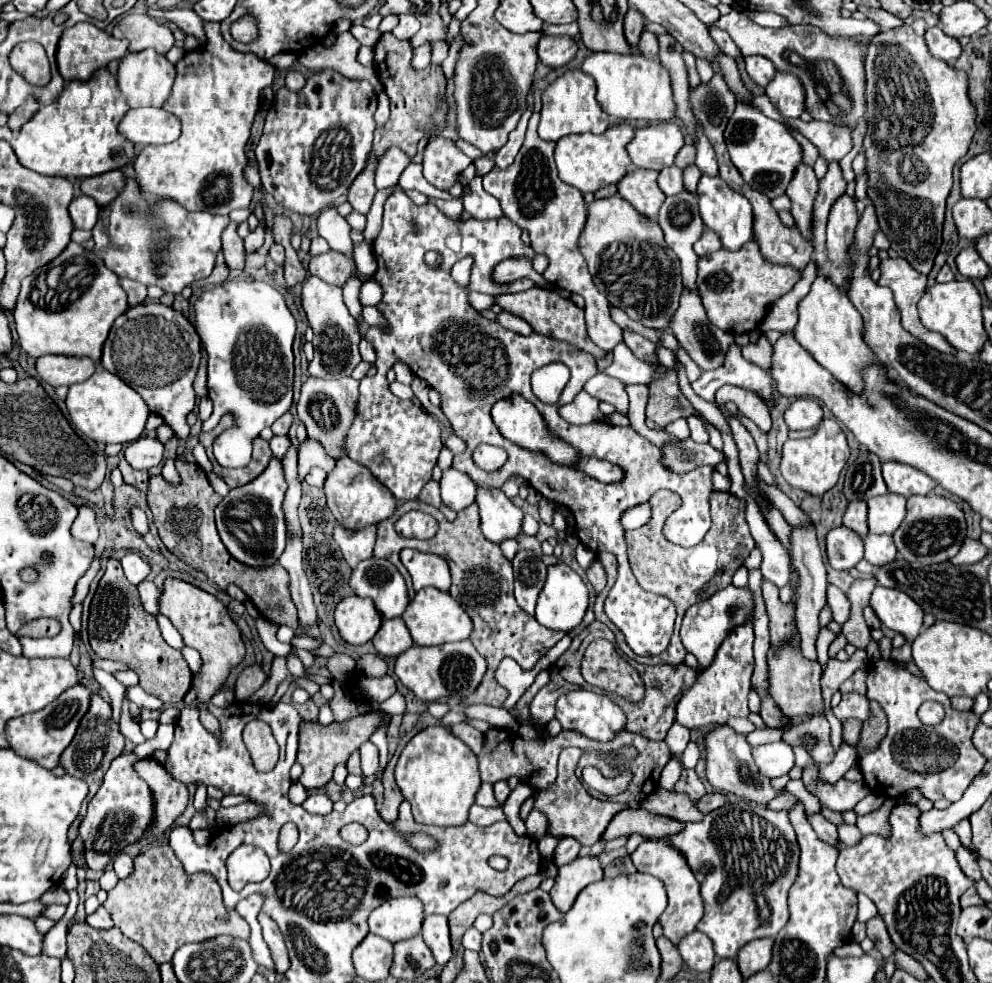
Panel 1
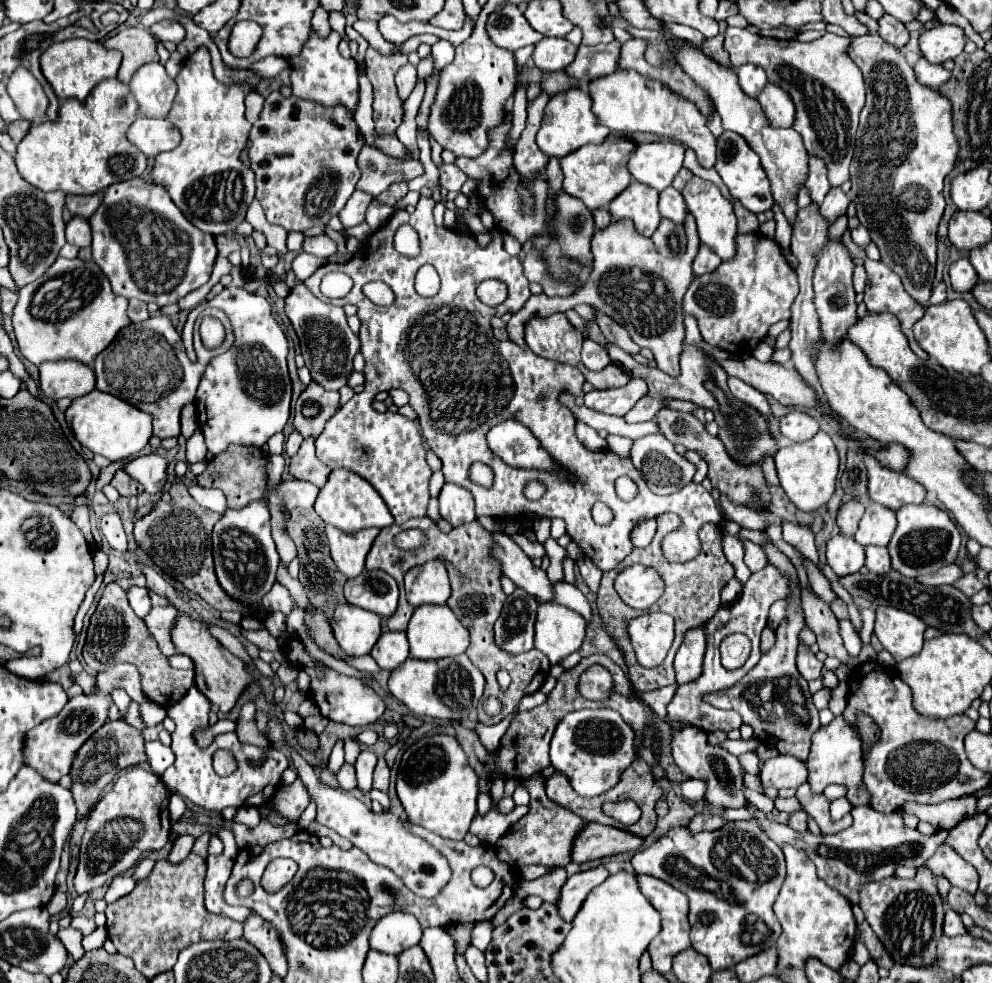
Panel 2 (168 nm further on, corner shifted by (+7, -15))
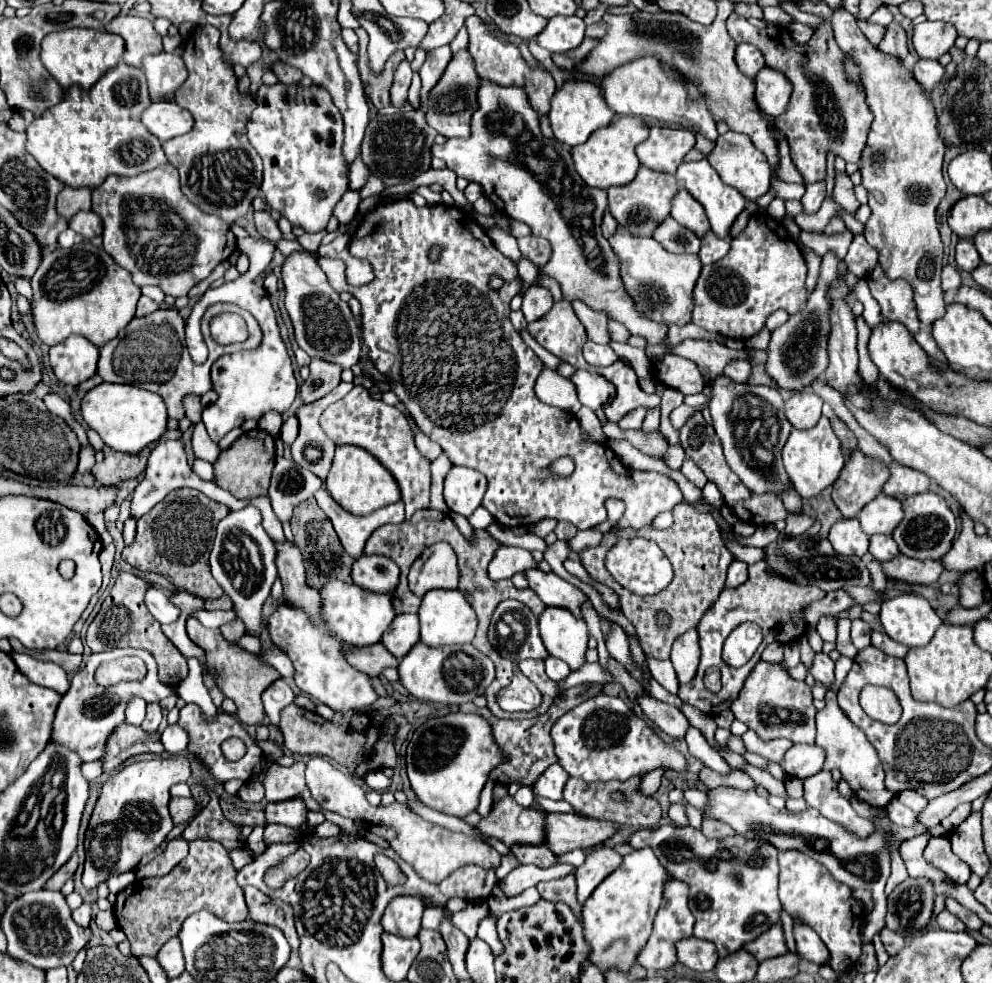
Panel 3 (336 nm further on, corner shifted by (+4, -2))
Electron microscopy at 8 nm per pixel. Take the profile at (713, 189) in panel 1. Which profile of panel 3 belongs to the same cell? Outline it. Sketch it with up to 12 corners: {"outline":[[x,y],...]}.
{"outline":[[706,159],[682,163],[676,179],[726,239],[746,199]]}

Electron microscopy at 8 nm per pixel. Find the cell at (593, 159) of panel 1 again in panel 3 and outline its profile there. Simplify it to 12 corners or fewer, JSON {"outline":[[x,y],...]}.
{"outline":[[614,119],[572,149],[576,171],[598,189],[630,183],[644,119]]}

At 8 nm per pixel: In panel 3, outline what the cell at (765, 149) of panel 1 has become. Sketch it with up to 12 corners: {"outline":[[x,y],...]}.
{"outline":[[720,135],[706,159],[722,183],[756,201],[770,189],[764,153]]}

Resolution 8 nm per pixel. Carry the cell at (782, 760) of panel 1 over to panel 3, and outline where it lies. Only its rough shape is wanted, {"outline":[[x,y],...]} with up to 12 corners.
{"outline":[[794,745],[784,755],[784,771],[806,779],[822,771],[824,749]]}

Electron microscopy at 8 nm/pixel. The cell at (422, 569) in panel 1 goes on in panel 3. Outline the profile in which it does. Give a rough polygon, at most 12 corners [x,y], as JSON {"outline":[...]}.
{"outline":[[436,543],[412,563],[410,591],[456,589],[456,553]]}

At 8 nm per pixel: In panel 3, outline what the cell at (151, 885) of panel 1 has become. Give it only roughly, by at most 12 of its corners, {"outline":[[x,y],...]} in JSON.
{"outline":[[196,839],[164,877],[118,893],[132,955],[154,955],[184,919],[244,921],[228,851]]}

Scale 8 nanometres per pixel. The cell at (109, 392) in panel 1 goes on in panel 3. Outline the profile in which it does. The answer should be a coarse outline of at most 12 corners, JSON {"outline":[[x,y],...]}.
{"outline":[[102,383],[82,417],[102,441],[140,453],[166,433],[166,405],[136,385]]}

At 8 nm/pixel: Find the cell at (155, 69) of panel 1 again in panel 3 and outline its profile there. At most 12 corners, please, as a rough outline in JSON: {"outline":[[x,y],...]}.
{"outline":[[180,55],[144,59],[152,101],[174,99],[186,81]]}

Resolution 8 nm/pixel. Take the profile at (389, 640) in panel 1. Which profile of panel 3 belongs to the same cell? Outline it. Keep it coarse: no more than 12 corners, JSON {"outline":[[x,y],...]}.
{"outline":[[396,615],[382,637],[402,659],[420,641],[418,615]]}

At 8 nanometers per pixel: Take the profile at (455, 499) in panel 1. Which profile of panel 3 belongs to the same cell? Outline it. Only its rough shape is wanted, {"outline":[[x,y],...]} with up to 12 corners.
{"outline":[[452,467],[444,479],[450,511],[470,517],[482,503],[486,479]]}

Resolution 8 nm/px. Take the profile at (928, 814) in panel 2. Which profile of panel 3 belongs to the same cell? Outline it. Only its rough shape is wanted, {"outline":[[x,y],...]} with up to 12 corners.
{"outline":[[902,791],[898,801],[920,813],[928,799],[916,791]]}

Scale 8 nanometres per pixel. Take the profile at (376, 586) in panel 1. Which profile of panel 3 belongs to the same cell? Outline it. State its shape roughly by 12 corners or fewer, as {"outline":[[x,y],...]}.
{"outline":[[382,555],[352,565],[354,583],[372,593],[394,593],[400,569]]}

